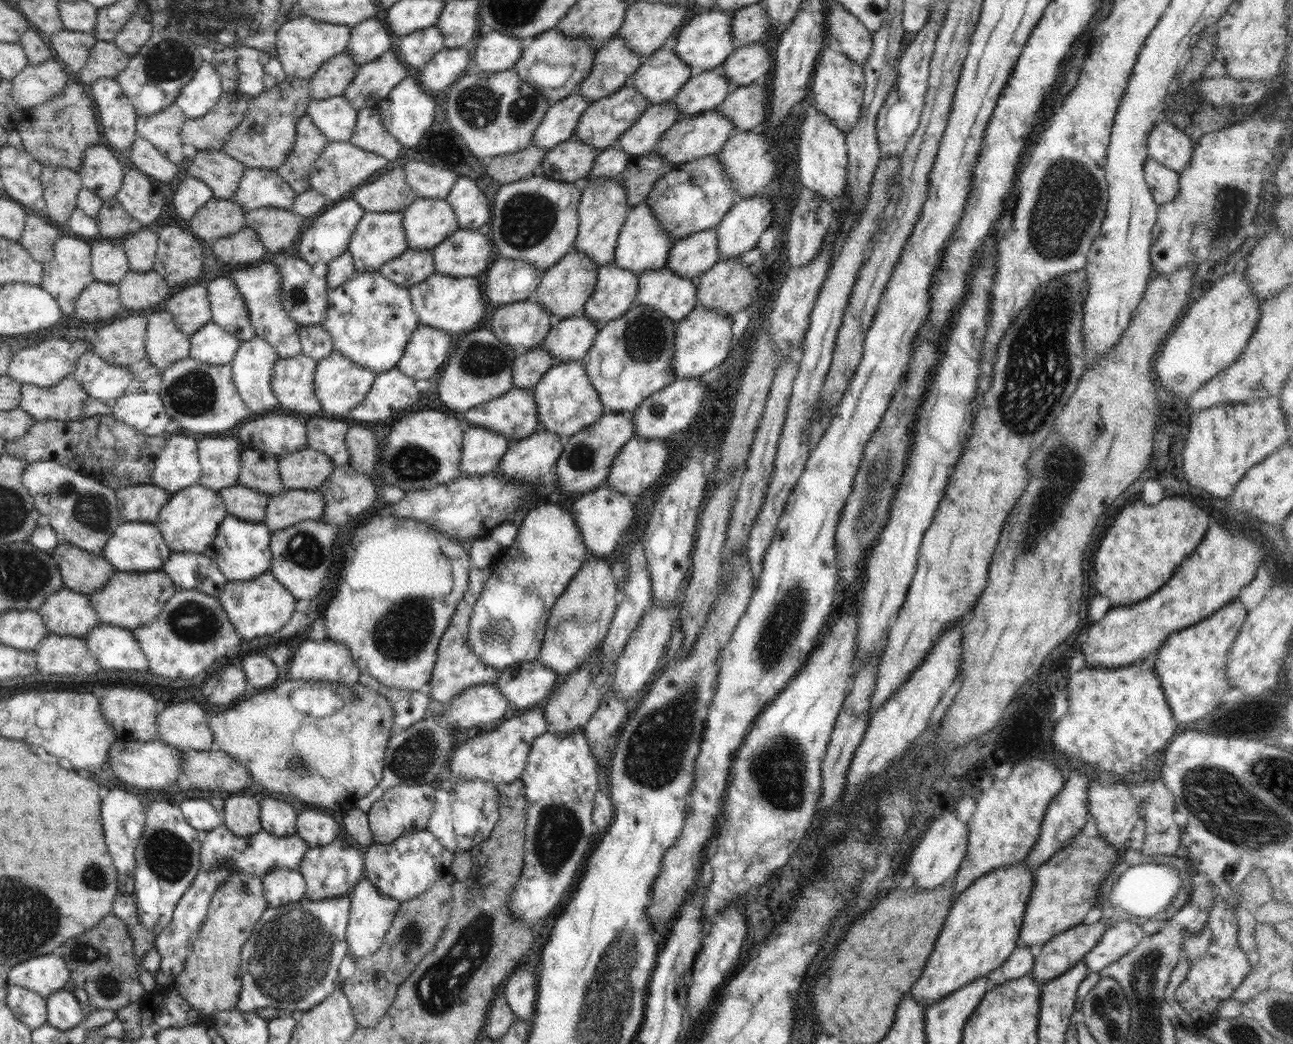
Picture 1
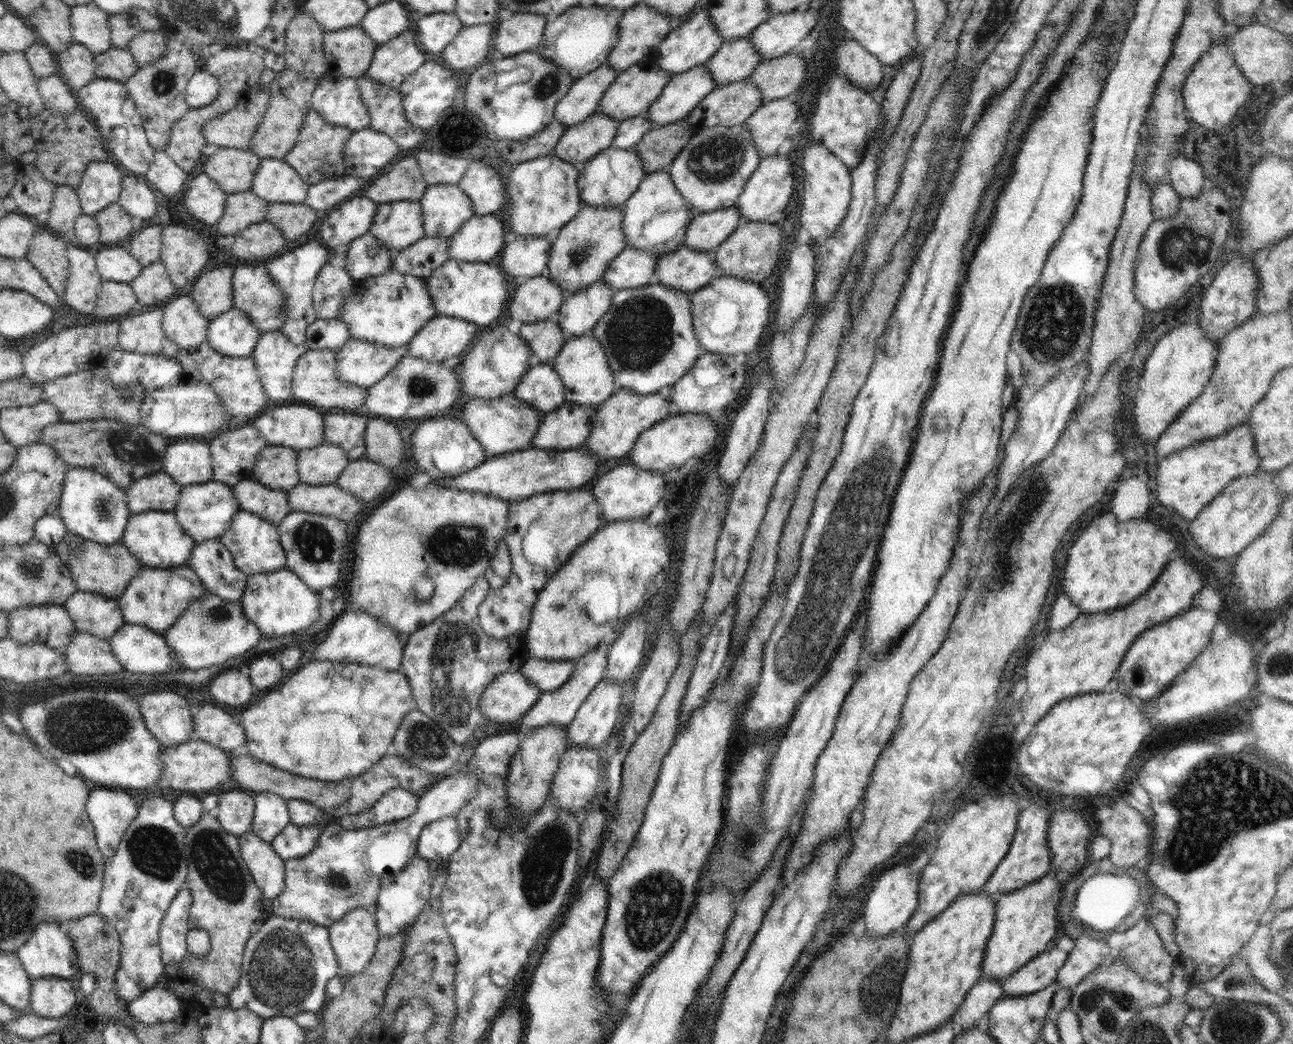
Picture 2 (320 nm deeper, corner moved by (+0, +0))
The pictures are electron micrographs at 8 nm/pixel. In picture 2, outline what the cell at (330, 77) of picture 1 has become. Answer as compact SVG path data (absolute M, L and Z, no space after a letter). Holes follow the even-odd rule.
M358 25L326 31L323 47L330 64L330 72L356 80L367 74L378 44Z

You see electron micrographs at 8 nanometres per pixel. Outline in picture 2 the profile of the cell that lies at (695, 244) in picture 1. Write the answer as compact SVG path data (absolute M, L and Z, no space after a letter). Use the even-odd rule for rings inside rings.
M738 207L695 214L685 234L685 245L703 253L720 246L742 222Z

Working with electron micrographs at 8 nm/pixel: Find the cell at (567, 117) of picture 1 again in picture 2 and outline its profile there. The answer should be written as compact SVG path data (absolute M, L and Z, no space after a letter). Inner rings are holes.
M607 63L597 69L573 81L564 98L557 102L554 119L569 127L585 121L598 111L601 97L618 73Z

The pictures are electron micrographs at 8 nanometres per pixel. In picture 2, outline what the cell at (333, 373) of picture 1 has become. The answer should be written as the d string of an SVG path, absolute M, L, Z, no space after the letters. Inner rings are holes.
M351 339L336 352L337 375L342 382L367 389L381 381L406 355L407 346L386 348Z

